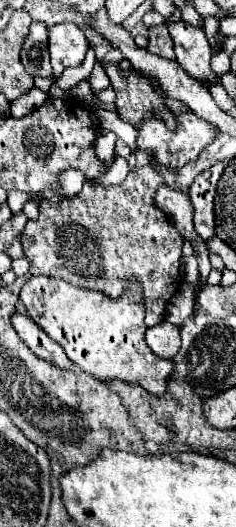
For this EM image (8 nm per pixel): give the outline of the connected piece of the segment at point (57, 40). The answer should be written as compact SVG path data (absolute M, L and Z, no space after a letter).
M72 22L56 24L50 28L48 38L50 38L50 60L54 76L60 76L62 70L70 66L80 66L84 62L90 44L76 24Z

